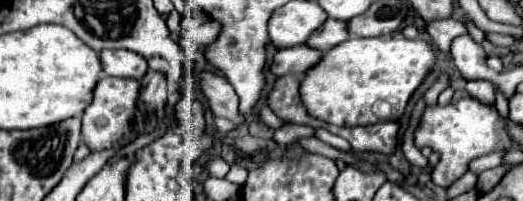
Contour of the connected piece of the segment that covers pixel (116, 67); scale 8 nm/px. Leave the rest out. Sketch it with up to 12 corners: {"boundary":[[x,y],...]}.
{"boundary":[[102,50],[104,72],[144,78],[148,64],[130,50]]}

